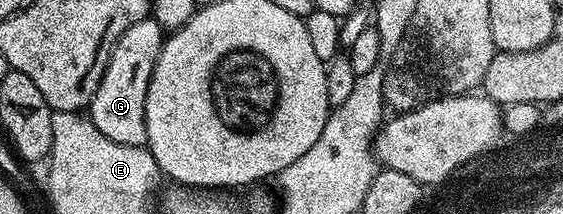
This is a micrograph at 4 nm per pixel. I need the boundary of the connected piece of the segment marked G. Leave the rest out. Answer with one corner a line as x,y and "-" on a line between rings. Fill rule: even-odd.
148,17
137,21
137,25
129,25
111,47
105,73
97,85
97,93
91,98
89,116
101,133
120,145
144,146
147,142
145,93
149,93
149,77
153,77
153,65
157,65
164,38
163,26

